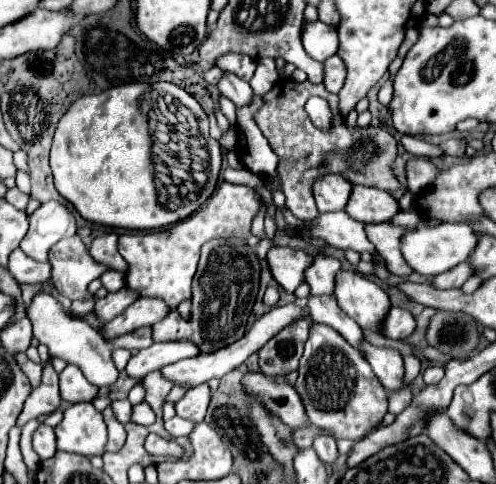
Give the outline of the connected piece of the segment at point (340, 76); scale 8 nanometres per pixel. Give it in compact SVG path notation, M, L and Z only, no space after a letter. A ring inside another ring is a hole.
M335 54L335 56L331 56L331 58L327 58L325 62L323 62L323 66L325 66L325 80L323 80L323 84L325 84L325 88L329 90L329 92L339 92L341 90L341 86L343 86L343 82L345 82L345 64L341 62L341 58Z

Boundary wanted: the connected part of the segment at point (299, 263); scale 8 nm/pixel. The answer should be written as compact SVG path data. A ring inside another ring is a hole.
M271 248L269 252L269 268L273 278L287 290L295 292L299 284L305 282L305 270L313 264L313 258L301 250L291 248Z

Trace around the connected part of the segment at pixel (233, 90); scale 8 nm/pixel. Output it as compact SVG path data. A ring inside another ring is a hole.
M223 72L217 88L219 88L219 92L223 96L227 96L231 102L235 102L235 106L249 104L251 102L251 96L253 96L253 90L251 90L249 82L241 80L233 72Z

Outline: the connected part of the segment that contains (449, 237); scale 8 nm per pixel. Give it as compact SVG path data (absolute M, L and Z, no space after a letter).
M439 224L435 228L419 226L403 236L401 252L403 252L403 258L407 260L407 264L415 272L433 278L433 276L443 274L443 272L455 268L457 264L465 262L471 256L471 252L475 250L477 242L479 242L477 234L467 224Z

